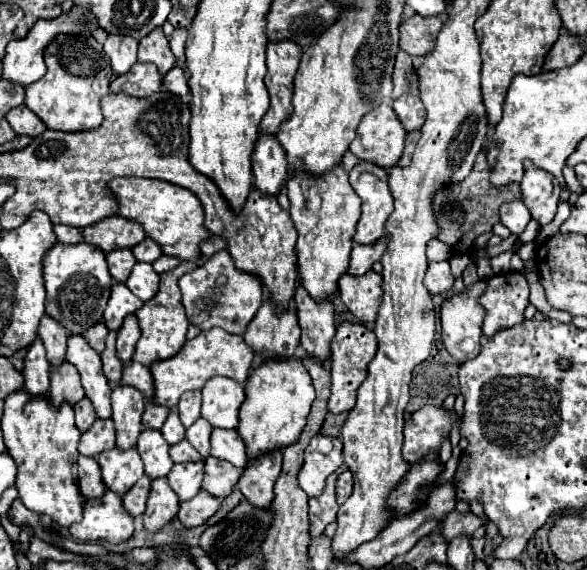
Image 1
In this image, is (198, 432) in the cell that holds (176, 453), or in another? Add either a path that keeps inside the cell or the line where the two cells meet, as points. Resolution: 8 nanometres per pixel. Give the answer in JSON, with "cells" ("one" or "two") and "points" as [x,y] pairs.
{"cells":"two","points":[[186,438],[204,458]]}

